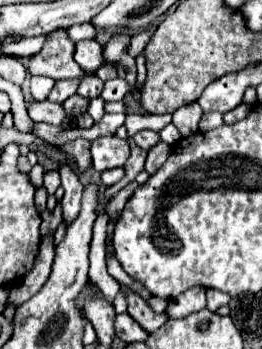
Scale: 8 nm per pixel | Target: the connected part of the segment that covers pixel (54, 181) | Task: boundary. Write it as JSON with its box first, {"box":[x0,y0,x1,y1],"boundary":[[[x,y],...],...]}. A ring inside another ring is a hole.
{"box":[44,170,61,195],"boundary":[[[58,170],[46,172],[44,174],[44,184],[48,195],[54,194],[55,191],[60,187],[61,179]]]}

